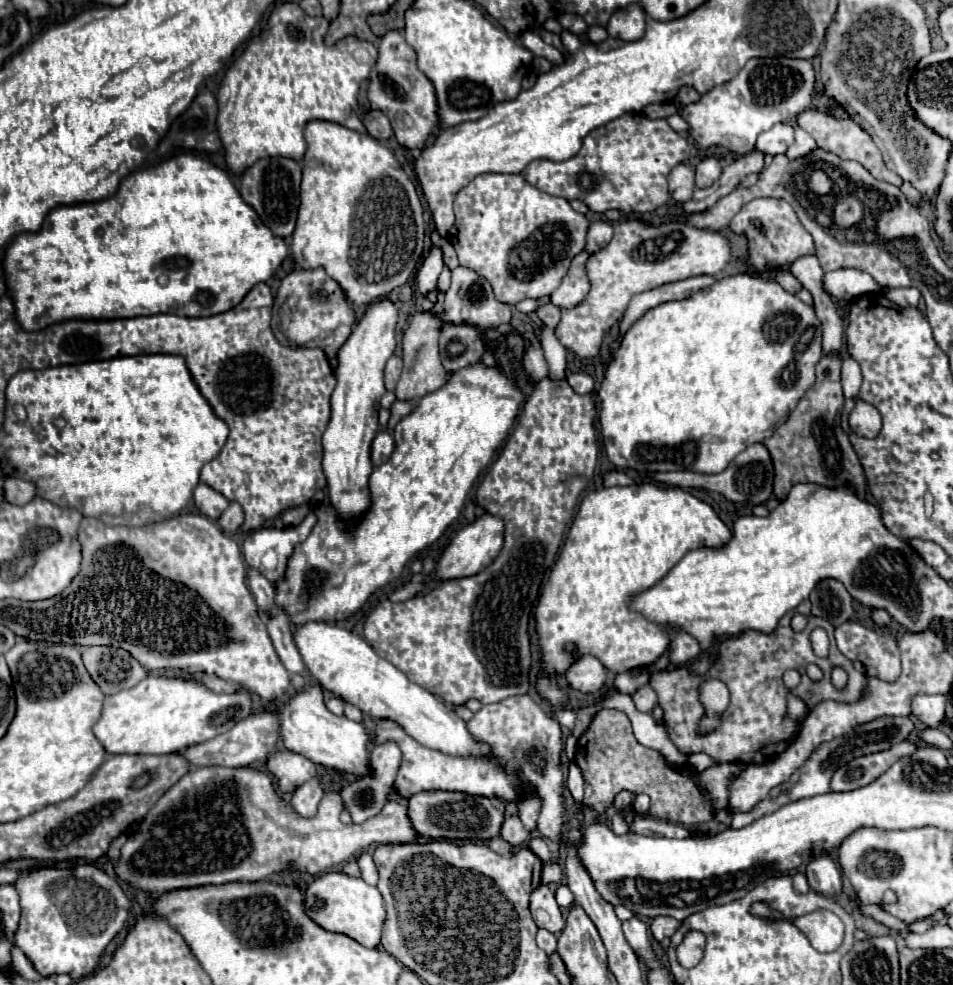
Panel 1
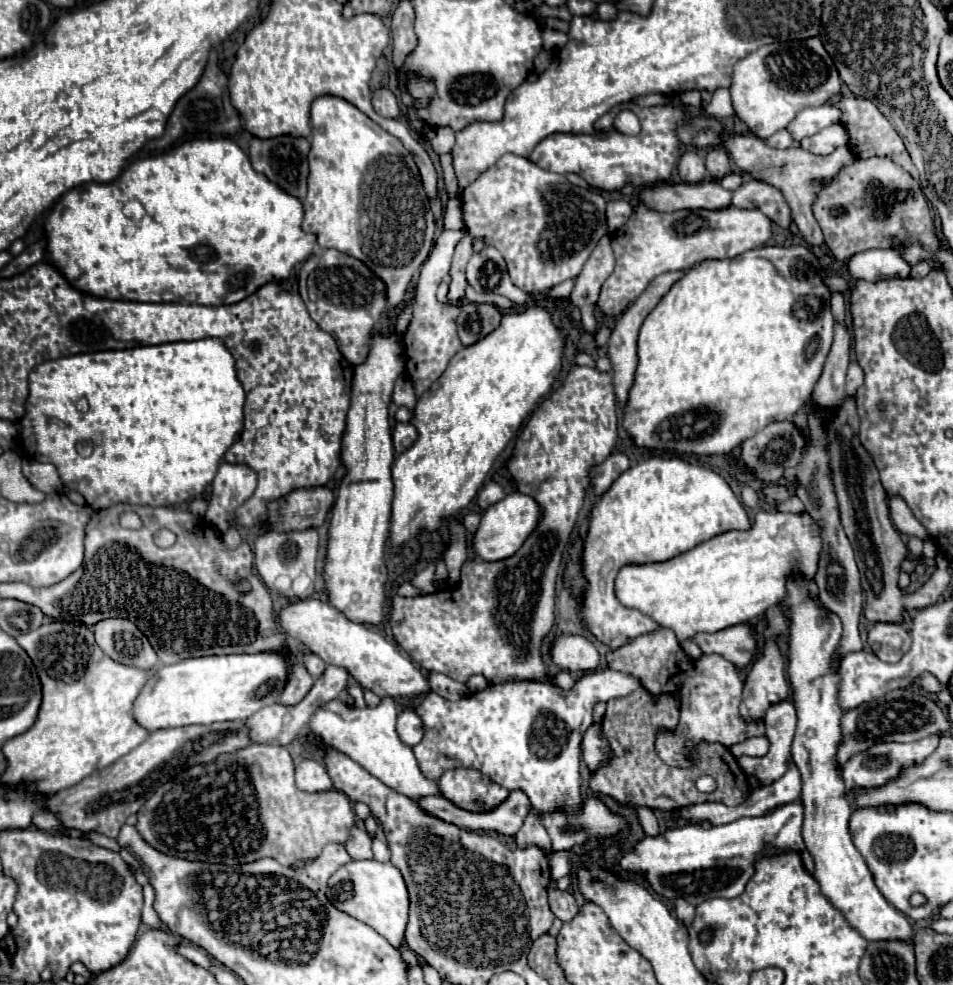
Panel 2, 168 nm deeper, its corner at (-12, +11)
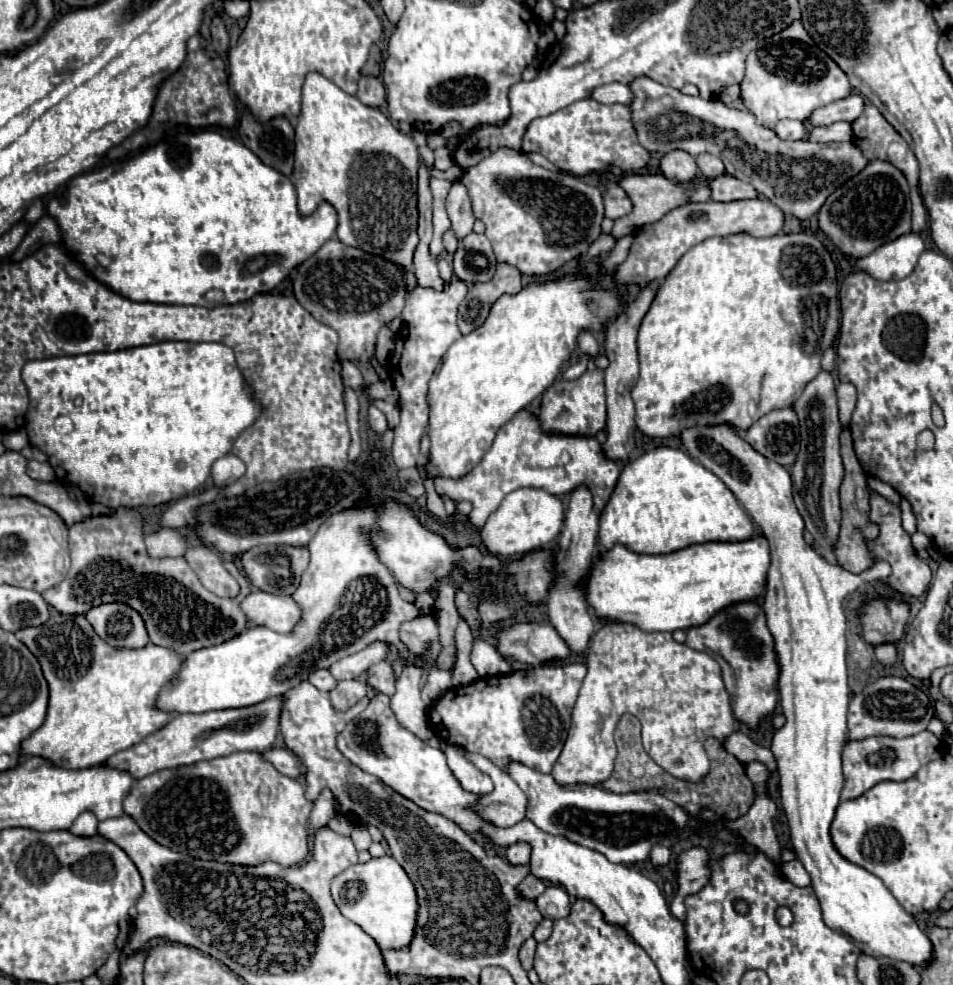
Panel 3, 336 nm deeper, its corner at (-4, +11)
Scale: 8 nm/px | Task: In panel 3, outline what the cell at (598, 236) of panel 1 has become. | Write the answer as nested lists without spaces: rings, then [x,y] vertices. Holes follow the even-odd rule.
[[[610,181],[610,183],[606,183],[604,207],[606,207],[606,217],[620,219],[620,217],[624,217],[624,215],[628,215],[632,211],[632,201],[624,193],[624,189],[620,189],[618,183]]]

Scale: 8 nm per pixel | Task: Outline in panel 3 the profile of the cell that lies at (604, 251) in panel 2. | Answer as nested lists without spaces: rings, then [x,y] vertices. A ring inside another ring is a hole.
[[[582,333],[578,341],[580,341],[580,351],[582,351],[584,355],[588,355],[590,359],[596,359],[596,355],[598,355],[598,351],[600,351],[596,337],[594,337],[592,333]]]

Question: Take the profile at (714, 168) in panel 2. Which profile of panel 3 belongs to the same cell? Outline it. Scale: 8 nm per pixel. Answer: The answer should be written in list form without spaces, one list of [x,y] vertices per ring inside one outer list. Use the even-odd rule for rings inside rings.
[[[700,153],[700,155],[696,157],[696,163],[698,163],[698,169],[700,169],[708,179],[714,179],[714,177],[724,175],[724,163],[722,163],[720,157],[716,157],[716,155]]]

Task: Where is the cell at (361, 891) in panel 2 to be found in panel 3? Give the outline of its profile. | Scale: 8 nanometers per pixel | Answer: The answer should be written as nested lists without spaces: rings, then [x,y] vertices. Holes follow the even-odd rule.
[[[392,855],[370,859],[364,865],[358,863],[346,869],[332,881],[332,897],[342,915],[360,925],[380,949],[402,949],[412,943],[418,897],[410,877]]]

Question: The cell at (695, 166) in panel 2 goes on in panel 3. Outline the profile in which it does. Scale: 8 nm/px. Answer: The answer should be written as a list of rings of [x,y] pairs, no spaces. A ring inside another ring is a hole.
[[[680,149],[666,153],[660,159],[660,171],[666,179],[676,183],[690,183],[696,175],[696,159],[690,153],[684,153]]]

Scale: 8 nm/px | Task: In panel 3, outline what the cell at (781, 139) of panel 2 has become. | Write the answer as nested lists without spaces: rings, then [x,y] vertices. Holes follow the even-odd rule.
[[[784,119],[784,121],[778,121],[774,131],[778,133],[778,137],[782,139],[804,139],[808,135],[808,129],[806,129],[806,123],[804,121],[792,121],[792,119]]]

